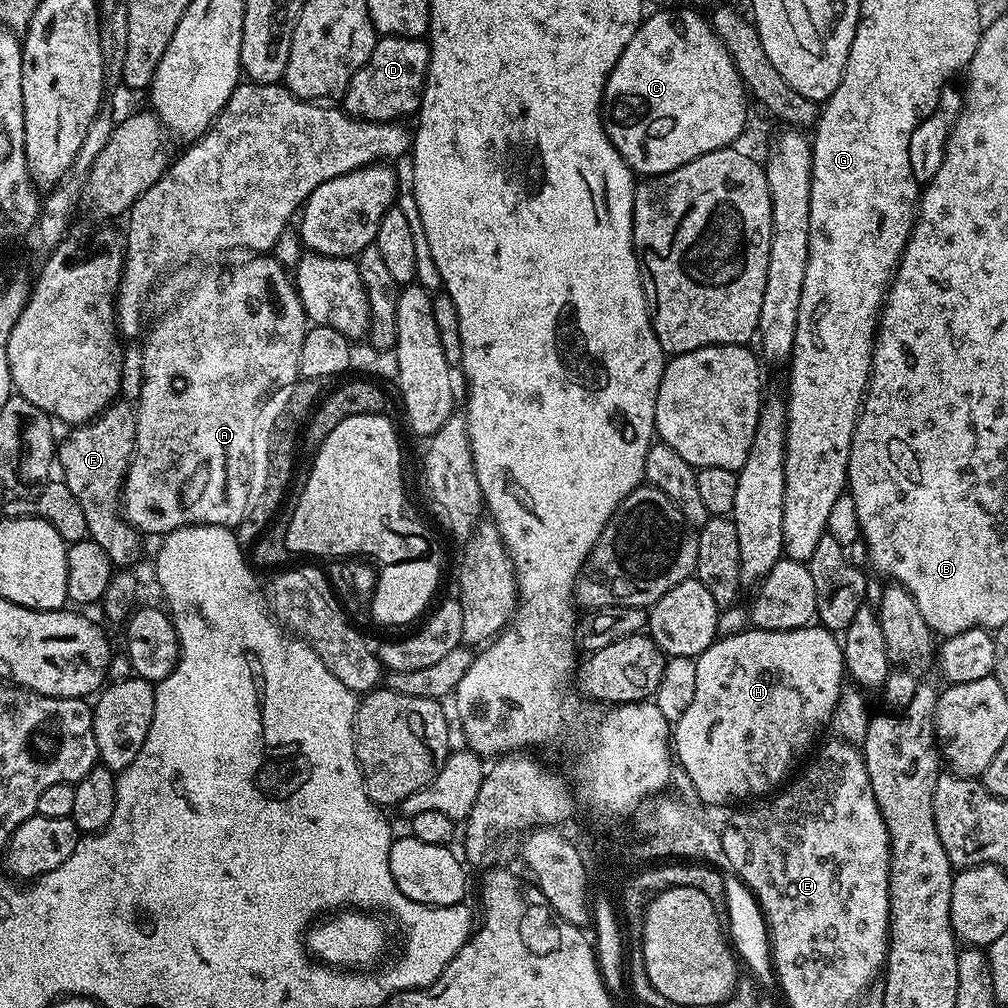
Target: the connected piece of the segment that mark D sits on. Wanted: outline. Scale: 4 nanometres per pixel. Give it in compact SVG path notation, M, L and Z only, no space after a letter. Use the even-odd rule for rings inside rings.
M380 36L370 58L354 74L342 97L342 107L358 120L400 122L420 111L420 96L428 73L428 41L415 36Z

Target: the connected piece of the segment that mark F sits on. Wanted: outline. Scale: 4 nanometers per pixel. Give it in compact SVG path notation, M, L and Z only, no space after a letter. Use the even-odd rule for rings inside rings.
M113 402L95 420L73 427L68 437L59 441L55 459L62 483L78 498L82 514L86 514L88 536L111 558L117 569L124 570L140 556L141 533L122 515L124 475L136 449L136 413L133 405Z

